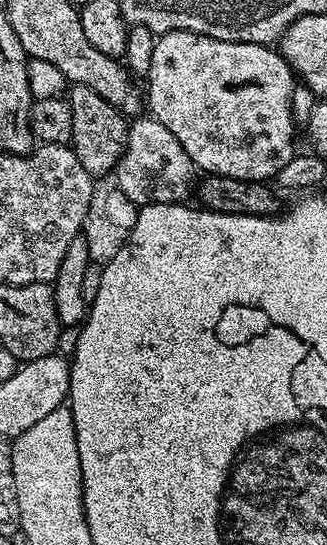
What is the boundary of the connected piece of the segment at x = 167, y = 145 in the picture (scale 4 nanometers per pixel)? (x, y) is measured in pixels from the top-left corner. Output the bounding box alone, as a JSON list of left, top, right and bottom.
[112,115,196,207]

